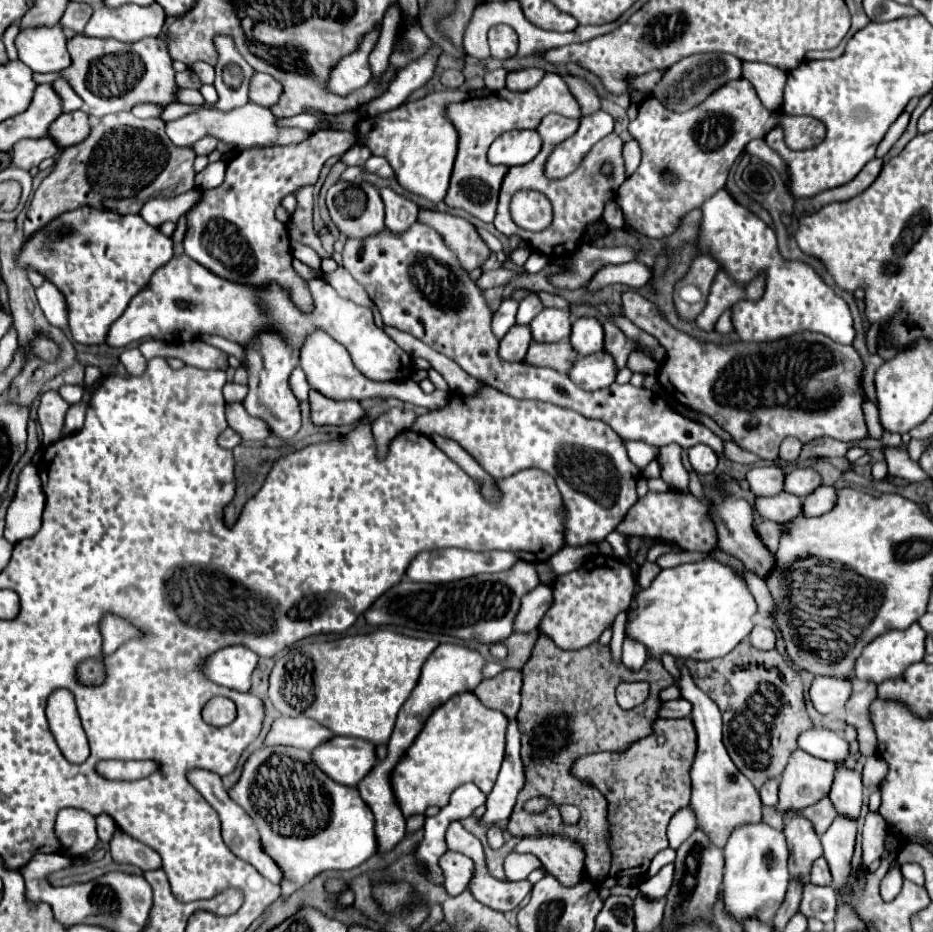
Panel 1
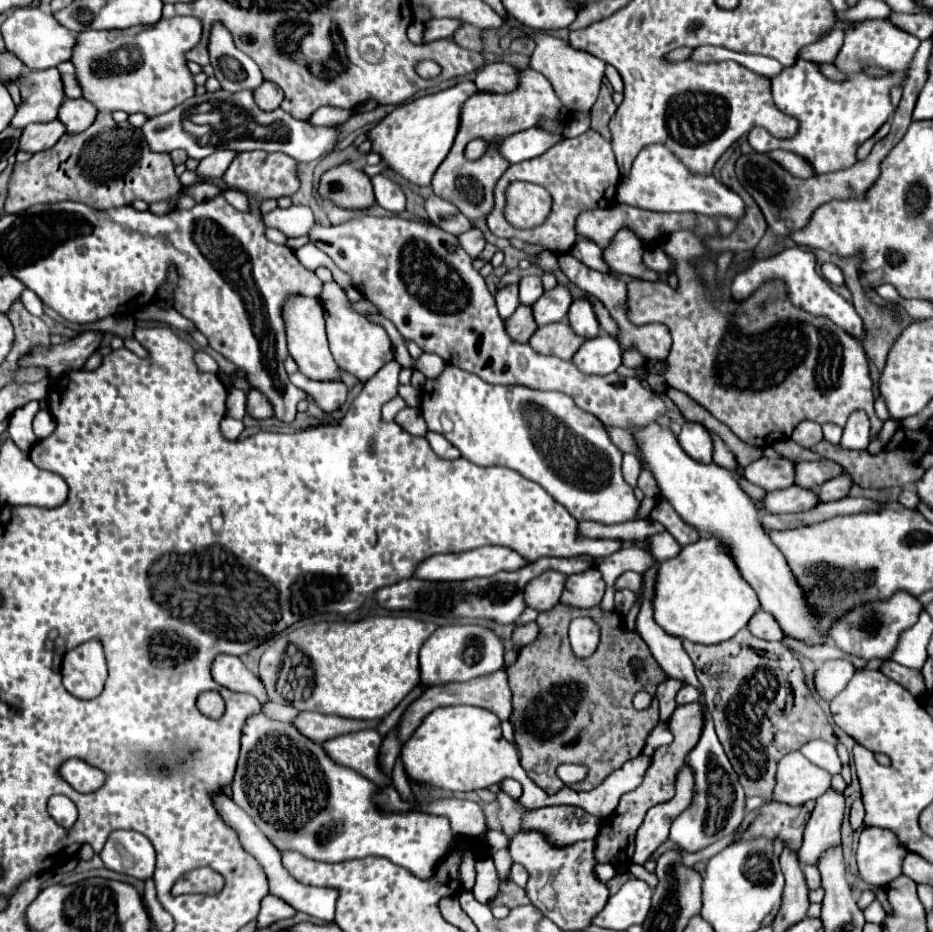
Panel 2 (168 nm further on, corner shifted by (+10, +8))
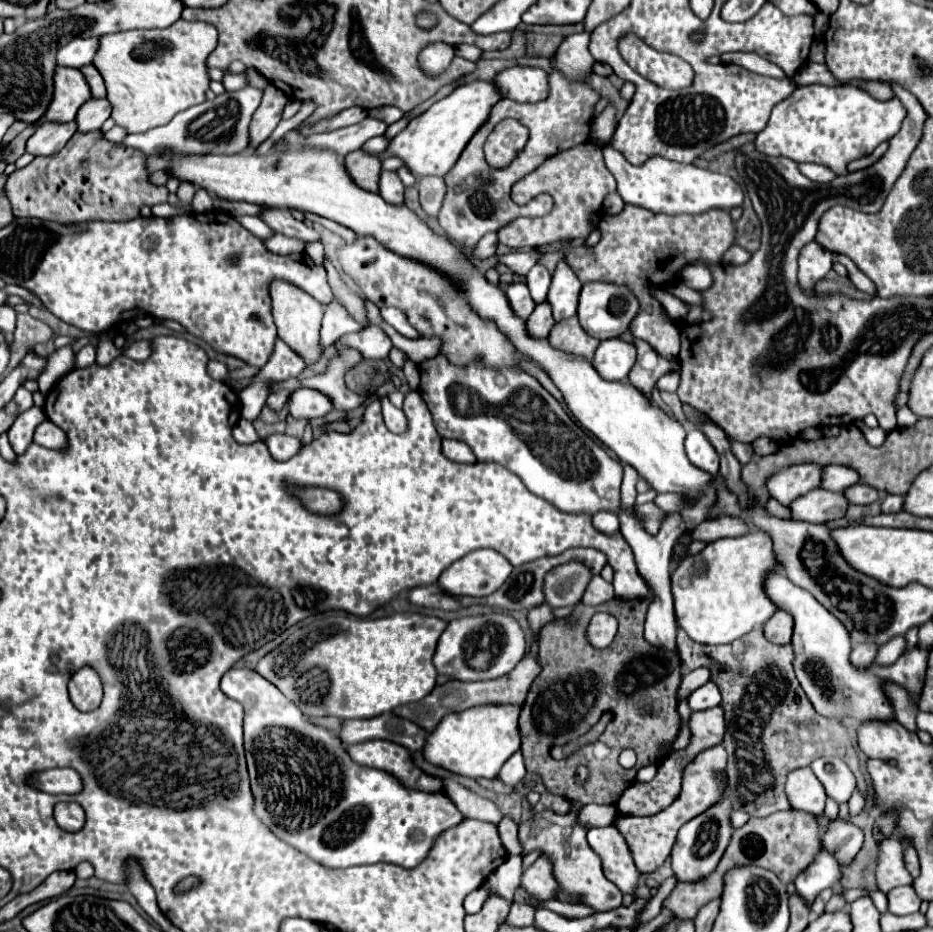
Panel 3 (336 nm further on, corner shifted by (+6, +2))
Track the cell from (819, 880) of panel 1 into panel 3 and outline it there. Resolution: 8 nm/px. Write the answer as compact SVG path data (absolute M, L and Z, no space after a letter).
M823 890L817 898L815 898L815 902L813 902L813 906L811 906L811 912L813 912L813 916L821 916L823 912L825 912L825 904L827 904L827 900L831 898L831 894L833 894L833 890Z

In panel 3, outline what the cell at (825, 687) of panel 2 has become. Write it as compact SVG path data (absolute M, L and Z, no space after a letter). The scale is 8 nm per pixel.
M857 644L855 648L853 648L853 652L851 652L851 662L855 664L855 666L861 666L861 668L865 668L865 666L869 666L873 660L875 660L875 656L877 656L877 644Z

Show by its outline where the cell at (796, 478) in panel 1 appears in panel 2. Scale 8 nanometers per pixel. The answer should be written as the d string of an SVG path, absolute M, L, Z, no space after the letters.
M831 460L795 464L795 484L807 490L817 490L825 480L835 478L839 474L841 474L841 468Z

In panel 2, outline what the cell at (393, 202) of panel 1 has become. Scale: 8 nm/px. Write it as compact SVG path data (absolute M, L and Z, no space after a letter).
M381 174L373 176L371 182L373 182L373 190L375 190L375 200L381 208L385 208L389 212L405 210L405 194L395 182L391 182L389 178L385 178Z

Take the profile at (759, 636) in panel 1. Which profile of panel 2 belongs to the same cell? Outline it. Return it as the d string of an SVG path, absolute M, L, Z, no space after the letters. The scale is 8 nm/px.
M757 610L753 614L753 618L749 620L747 624L749 632L757 638L763 638L763 640L783 640L783 632L779 628L779 624L775 622L775 618L765 612L765 610Z

